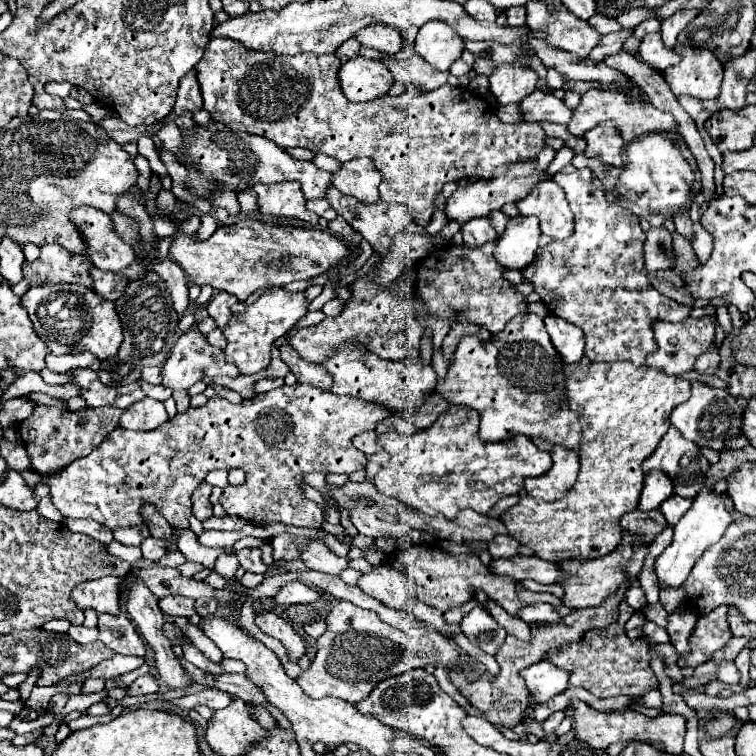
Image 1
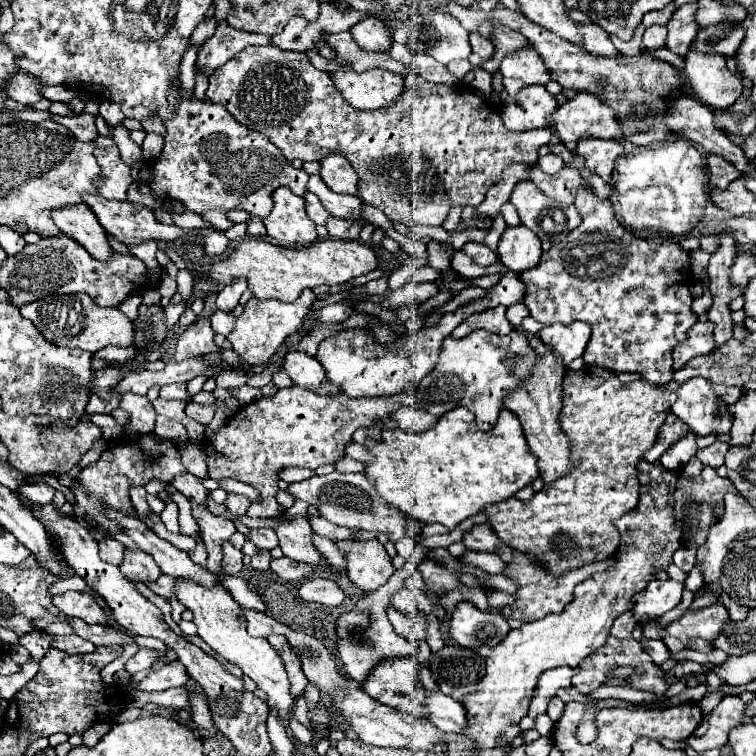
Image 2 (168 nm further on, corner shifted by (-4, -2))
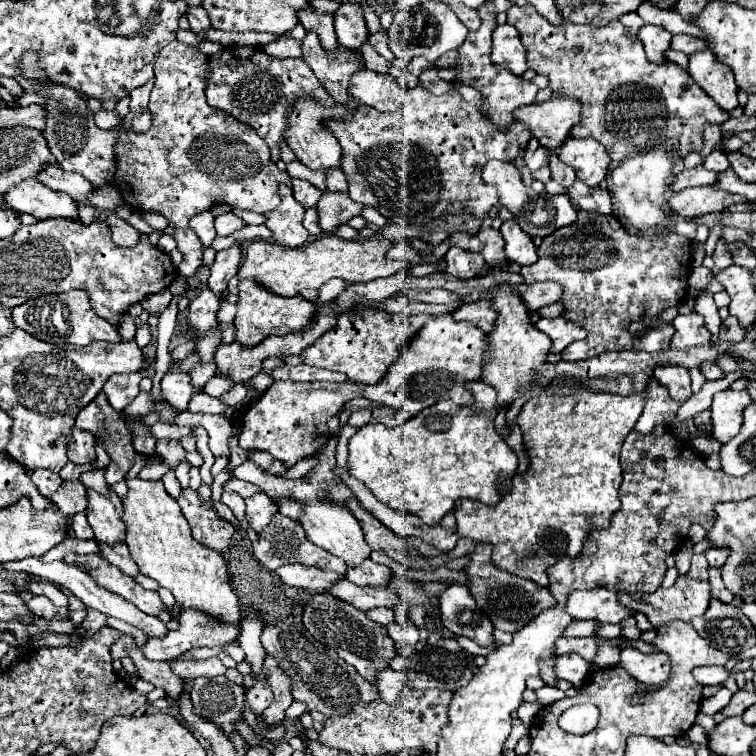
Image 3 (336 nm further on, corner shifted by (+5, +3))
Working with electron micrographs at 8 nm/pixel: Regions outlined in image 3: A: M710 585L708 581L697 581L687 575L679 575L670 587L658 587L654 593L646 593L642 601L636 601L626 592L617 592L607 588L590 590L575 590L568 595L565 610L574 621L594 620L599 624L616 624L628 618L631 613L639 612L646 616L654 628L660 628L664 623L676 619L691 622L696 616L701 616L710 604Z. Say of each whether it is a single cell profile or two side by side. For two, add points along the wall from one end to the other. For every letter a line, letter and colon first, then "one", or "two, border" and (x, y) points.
A: two, border (618, 592), (617, 599), (632, 612)

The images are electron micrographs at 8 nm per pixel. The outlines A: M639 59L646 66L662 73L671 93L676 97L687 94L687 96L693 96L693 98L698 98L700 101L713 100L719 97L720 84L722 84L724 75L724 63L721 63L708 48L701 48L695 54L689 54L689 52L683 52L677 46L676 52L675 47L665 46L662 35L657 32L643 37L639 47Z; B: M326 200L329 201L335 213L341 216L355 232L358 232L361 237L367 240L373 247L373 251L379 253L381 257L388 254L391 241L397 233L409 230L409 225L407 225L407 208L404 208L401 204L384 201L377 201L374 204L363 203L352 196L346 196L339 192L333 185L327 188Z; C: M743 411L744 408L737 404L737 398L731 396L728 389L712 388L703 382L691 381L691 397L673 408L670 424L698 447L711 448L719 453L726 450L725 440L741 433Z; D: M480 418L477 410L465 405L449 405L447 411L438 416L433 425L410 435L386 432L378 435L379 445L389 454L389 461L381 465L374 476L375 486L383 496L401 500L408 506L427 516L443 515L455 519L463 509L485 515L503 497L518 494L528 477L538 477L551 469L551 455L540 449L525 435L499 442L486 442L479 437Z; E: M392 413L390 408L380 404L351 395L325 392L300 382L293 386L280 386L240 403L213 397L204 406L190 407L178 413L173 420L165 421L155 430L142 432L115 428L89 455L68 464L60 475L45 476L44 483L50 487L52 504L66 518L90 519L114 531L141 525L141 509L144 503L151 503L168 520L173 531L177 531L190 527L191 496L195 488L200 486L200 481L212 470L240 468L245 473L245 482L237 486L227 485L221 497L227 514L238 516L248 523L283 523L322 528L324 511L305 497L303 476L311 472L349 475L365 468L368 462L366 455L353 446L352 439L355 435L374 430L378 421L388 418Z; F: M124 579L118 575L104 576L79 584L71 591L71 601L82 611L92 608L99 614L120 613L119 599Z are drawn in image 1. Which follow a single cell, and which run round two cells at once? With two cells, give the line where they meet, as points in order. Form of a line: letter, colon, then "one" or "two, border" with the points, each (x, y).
A: two, border (678, 52), (679, 60), (661, 72)
B: one
C: one
D: one
E: one
F: one

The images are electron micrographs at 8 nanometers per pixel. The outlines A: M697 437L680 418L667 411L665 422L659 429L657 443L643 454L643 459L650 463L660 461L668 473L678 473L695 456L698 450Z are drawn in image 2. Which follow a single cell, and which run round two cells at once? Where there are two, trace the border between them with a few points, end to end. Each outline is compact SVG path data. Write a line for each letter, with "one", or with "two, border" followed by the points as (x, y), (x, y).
A: two, border (689, 430), (685, 436), (676, 441), (659, 458), (660, 460)

